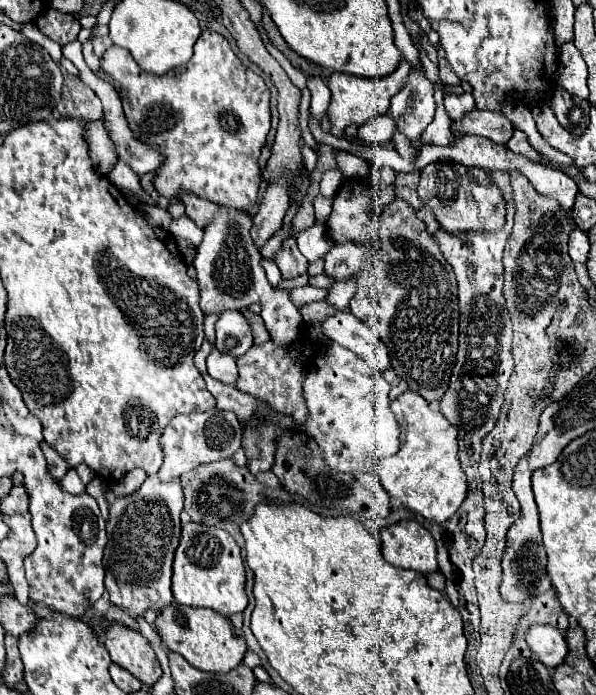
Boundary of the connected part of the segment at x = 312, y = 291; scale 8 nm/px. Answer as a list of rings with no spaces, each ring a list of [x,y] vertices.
[[[306,285],[306,287],[296,287],[296,289],[290,291],[290,299],[292,299],[292,303],[294,303],[296,307],[308,305],[308,303],[312,303],[312,301],[324,301],[326,295],[328,295],[328,291],[316,289],[316,287],[310,287],[310,285]]]

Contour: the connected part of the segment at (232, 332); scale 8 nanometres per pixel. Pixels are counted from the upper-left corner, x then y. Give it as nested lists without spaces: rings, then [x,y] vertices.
[[[226,311],[216,323],[216,349],[234,359],[254,345],[250,321],[238,311]]]

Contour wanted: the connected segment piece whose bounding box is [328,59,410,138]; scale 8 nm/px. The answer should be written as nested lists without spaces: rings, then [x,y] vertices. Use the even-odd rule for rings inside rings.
[[[406,59],[400,61],[400,65],[396,67],[394,73],[390,73],[388,77],[382,77],[382,79],[354,77],[354,75],[346,75],[346,73],[332,73],[328,77],[328,87],[332,91],[332,101],[330,101],[330,107],[328,107],[328,117],[332,121],[332,135],[341,138],[346,125],[350,125],[350,123],[364,125],[372,117],[388,113],[390,99],[394,97],[394,93],[398,93],[398,89],[402,89],[402,85],[406,85],[406,73],[410,73],[410,65],[408,65]]]

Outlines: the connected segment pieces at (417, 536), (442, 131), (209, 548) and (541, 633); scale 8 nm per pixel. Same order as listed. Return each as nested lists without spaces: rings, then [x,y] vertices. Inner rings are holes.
[[[400,521],[382,529],[384,559],[400,569],[432,573],[438,569],[436,545],[430,531],[418,521]]]
[[[434,85],[434,100],[436,103],[436,117],[422,133],[422,143],[434,143],[434,145],[450,145],[452,133],[450,133],[450,117],[446,113],[443,104],[443,91]]]
[[[198,523],[182,525],[180,545],[174,557],[172,593],[176,603],[190,607],[208,607],[222,615],[242,613],[248,605],[246,597],[246,573],[240,557],[240,547],[230,533],[218,527],[202,527]]]
[[[532,625],[526,631],[526,641],[528,641],[530,649],[538,655],[538,659],[548,669],[556,669],[566,659],[568,643],[566,643],[564,635],[556,627]]]

